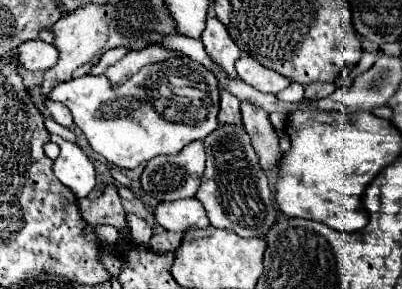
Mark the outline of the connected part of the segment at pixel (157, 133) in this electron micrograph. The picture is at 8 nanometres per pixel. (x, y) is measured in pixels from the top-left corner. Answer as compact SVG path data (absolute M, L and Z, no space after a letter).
M164 61L142 67L120 87L110 87L106 75L86 75L56 85L50 99L60 101L70 109L74 123L84 131L96 153L116 167L134 169L156 155L174 155L184 145L210 135L218 125L218 87L208 93L208 99L202 99L202 105L192 105L192 99L174 93L166 95L166 89L158 83L158 77L164 75L166 67L170 67L170 63Z

